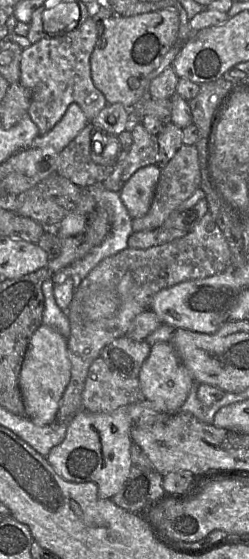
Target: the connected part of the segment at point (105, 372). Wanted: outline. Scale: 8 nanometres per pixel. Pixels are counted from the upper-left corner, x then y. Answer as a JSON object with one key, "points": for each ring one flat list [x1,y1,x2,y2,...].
{"points":[[99,356,91,364,82,393,82,407,92,413,111,413,118,408,144,400,138,377,123,377]]}

